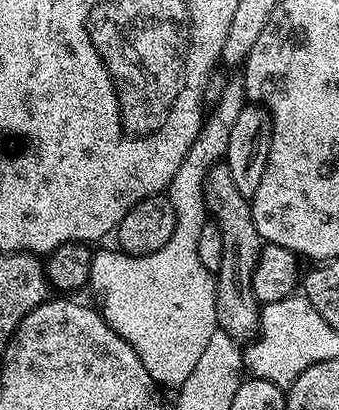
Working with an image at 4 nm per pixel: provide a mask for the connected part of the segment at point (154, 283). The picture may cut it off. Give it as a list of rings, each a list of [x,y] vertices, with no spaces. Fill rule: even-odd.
[[[243,79],[232,80],[220,92],[220,101],[216,104],[216,109],[211,109],[207,115],[182,166],[178,166],[178,174],[167,186],[166,195],[168,201],[174,206],[176,215],[176,225],[174,234],[170,234],[170,242],[162,246],[149,256],[130,256],[126,252],[113,250],[113,252],[93,251],[90,262],[90,278],[88,283],[91,291],[96,291],[101,296],[99,311],[104,320],[115,332],[142,358],[142,366],[150,374],[150,378],[156,381],[157,385],[165,389],[179,389],[180,385],[186,382],[194,371],[194,366],[198,363],[198,358],[205,352],[205,347],[210,341],[213,331],[218,328],[216,323],[216,277],[213,273],[202,266],[198,259],[198,237],[202,235],[202,226],[209,219],[208,207],[204,205],[204,183],[208,169],[218,163],[227,154],[227,139],[230,136],[231,127],[238,114],[241,114],[246,105]]]

